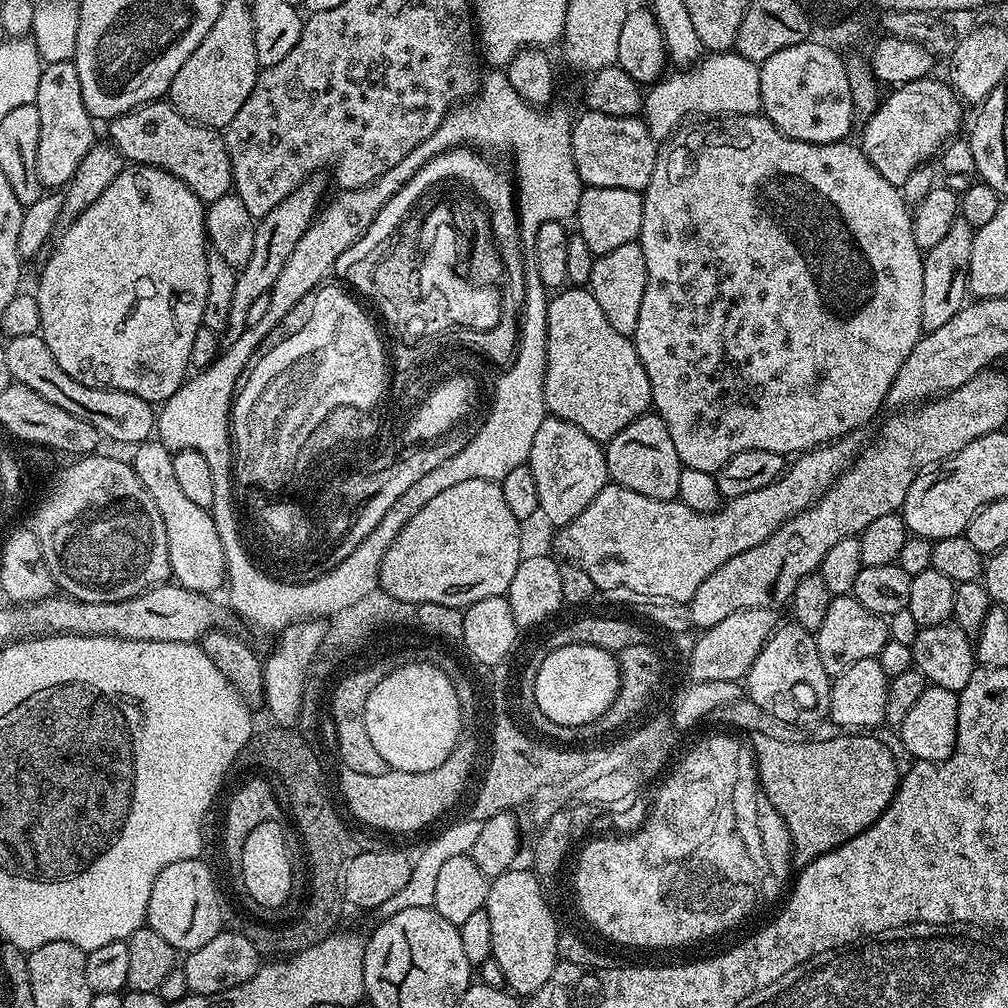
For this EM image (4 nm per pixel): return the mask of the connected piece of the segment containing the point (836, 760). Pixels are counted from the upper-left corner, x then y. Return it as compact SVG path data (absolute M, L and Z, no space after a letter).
M756 734L751 737L750 747L756 757L756 770L760 774L760 785L766 790L766 798L770 798L770 802L774 802L774 810L778 810L778 814L782 814L782 822L786 822L786 826L790 830L790 838L792 839L792 859L797 865L803 866L810 863L811 860L818 859L822 854L826 854L830 850L834 850L838 846L842 846L846 842L850 842L850 838L854 838L858 834L862 834L872 823L879 818L886 810L886 806L890 806L890 802L894 798L896 788L902 779L902 768L896 765L896 756L883 744L880 740L875 740L872 734L836 734L840 736L832 736L829 740L811 740L805 738L796 742L781 742L779 739L766 738L763 734Z

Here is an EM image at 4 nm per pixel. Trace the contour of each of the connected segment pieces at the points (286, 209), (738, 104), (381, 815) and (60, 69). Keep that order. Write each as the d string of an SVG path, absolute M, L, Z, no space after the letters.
M320 174L309 176L299 188L286 194L286 198L282 198L282 202L278 202L278 206L274 206L270 214L256 220L254 254L250 254L250 262L246 262L246 266L237 271L234 295L230 301L228 327L222 333L225 341L237 340L244 333L244 329L248 327L246 314L249 309L259 297L268 294L274 282L278 282L278 273L282 271L282 266L286 266L294 246L298 246L302 234L306 234L306 230L316 219L322 207L322 201L325 199L322 177L323 175Z
M735 50L708 54L687 70L665 75L647 89L642 119L658 142L669 139L681 127L684 116L697 112L704 118L750 116L761 111L760 69L754 62L742 58Z
M472 740L468 744L460 744L452 759L448 760L442 768L425 772L398 772L389 770L386 774L358 774L355 770L341 767L338 785L347 793L347 811L353 821L361 820L372 828L381 828L384 832L416 832L427 824L432 824L443 812L448 812L456 804L456 799L464 792L474 772L472 765Z
M75 59L43 65L35 106L40 123L36 163L38 178L45 189L60 190L70 182L82 158L86 158L86 150L90 150L98 140L97 125L86 110L86 102L82 102L82 85L78 82Z

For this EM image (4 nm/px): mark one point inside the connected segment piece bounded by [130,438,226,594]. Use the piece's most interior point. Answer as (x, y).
(196, 555)

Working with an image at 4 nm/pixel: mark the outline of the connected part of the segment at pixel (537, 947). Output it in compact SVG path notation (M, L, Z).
M513 866L507 872L495 877L488 885L488 900L486 911L490 918L490 934L492 935L491 959L498 962L504 971L505 985L517 997L533 996L554 974L560 954L560 936L556 932L556 920L552 917L552 908L544 897L545 885L539 880L535 871L527 867Z

